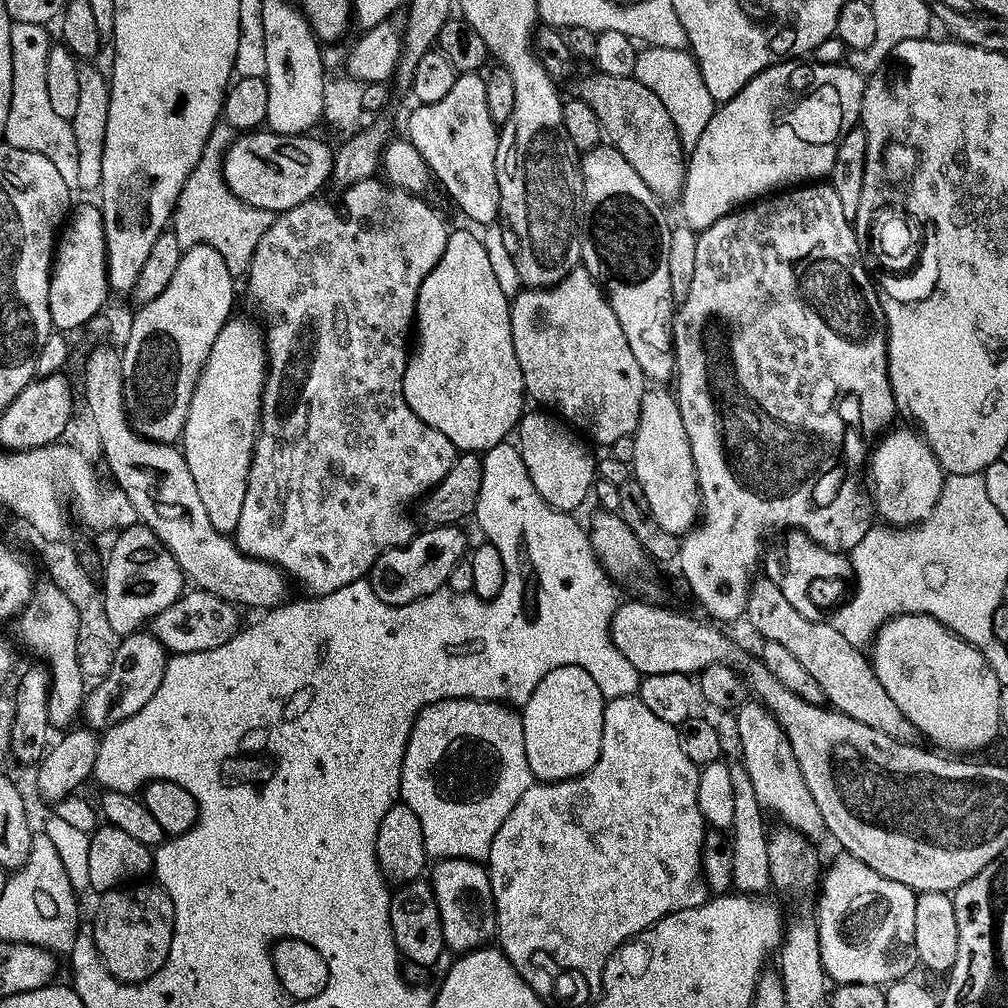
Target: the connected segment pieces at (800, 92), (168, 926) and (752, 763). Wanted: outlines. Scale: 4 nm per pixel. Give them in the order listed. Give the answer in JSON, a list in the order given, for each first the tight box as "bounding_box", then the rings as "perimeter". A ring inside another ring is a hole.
[{"bounding_box":[678,62,865,230],"perimeter":[[[777,62],[764,69],[749,82],[741,92],[737,92],[734,98],[724,100],[716,109],[716,113],[706,122],[706,130],[702,130],[702,138],[698,138],[698,146],[690,150],[686,160],[686,171],[684,174],[684,191],[678,197],[678,205],[684,211],[684,220],[695,230],[708,228],[718,218],[728,215],[729,212],[739,209],[745,202],[755,201],[765,194],[775,193],[785,186],[800,186],[805,182],[816,182],[827,177],[834,166],[836,149],[844,134],[852,128],[857,127],[860,119],[860,107],[862,106],[865,77],[859,76],[852,68],[844,68],[843,63],[838,64],[817,64],[815,62],[800,64],[804,62]]]},{"bounding_box":[90,882,174,984],"perimeter":[[[136,882],[131,886],[121,886],[112,889],[110,892],[103,893],[99,897],[100,905],[96,908],[96,917],[92,920],[92,928],[90,927],[91,939],[95,940],[96,948],[100,951],[101,958],[104,959],[104,966],[107,971],[111,972],[117,980],[125,984],[138,984],[141,980],[148,980],[161,968],[166,962],[166,958],[170,954],[170,942],[174,938],[174,902],[170,898],[170,894],[165,888],[160,887],[159,883],[151,882],[152,884],[140,884],[144,882]]]},{"bounding_box":[735,703,824,834],"perimeter":[[[752,703],[741,707],[735,713],[737,714],[735,735],[740,741],[742,763],[748,769],[750,782],[754,782],[754,794],[758,794],[758,802],[769,813],[780,812],[781,818],[784,819],[781,821],[797,831],[806,834],[823,833],[824,819],[818,810],[818,802],[814,802],[806,786],[802,770],[792,753],[792,746],[784,735],[784,729],[763,704]]]}]

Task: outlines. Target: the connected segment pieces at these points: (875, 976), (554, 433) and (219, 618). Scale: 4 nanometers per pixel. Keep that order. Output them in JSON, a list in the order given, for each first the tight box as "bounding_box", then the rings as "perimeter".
[{"bounding_box":[818,854,918,986],"perimeter":[[[847,854],[832,864],[832,869],[822,876],[820,892],[820,912],[818,911],[818,934],[820,935],[820,953],[824,963],[824,971],[829,981],[836,980],[842,984],[879,984],[887,986],[893,980],[903,980],[913,975],[912,967],[918,961],[914,951],[914,906],[917,893],[911,888],[902,886],[902,882],[890,882],[890,878],[882,878],[866,862]]]},{"bounding_box":[516,410,596,512],"perimeter":[[[536,410],[540,412],[527,411],[521,416],[516,435],[518,434],[518,447],[522,454],[523,462],[526,463],[527,473],[530,474],[534,488],[547,502],[548,505],[561,509],[563,512],[577,511],[577,507],[585,500],[587,494],[591,493],[594,486],[596,474],[594,474],[594,458],[585,444],[576,436],[573,429],[568,427],[563,421],[560,421],[551,413]]]},{"bounding_box":[150,590,238,654],"perimeter":[[[188,590],[179,600],[175,600],[170,607],[159,612],[150,621],[150,631],[156,637],[156,641],[172,654],[214,650],[214,646],[222,646],[236,636],[238,631],[236,612],[237,605],[226,602],[214,594]]]}]

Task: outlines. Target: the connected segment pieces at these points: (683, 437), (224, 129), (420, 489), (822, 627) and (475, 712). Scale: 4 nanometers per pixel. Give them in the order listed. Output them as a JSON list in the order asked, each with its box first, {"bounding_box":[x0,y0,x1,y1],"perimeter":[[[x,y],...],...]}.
[{"bounding_box":[630,391,702,534],"perimeter":[[[645,391],[640,404],[640,425],[633,440],[635,453],[630,468],[636,471],[634,478],[642,486],[642,494],[646,496],[658,526],[677,534],[691,532],[702,504],[700,483],[696,481],[694,458],[675,395]]]},{"bounding_box":[170,122,246,264],"perimeter":[[[224,122],[217,123],[216,129],[210,134],[210,138],[206,142],[204,152],[200,155],[200,161],[196,164],[196,169],[193,170],[194,178],[188,178],[190,186],[184,186],[180,191],[180,197],[176,199],[176,204],[182,204],[182,206],[176,206],[175,213],[170,221],[171,231],[176,233],[178,242],[181,249],[187,250],[194,248],[199,244],[205,244],[210,246],[222,256],[222,262],[226,264],[232,264],[234,258],[232,258],[232,250],[230,250],[230,242],[228,242],[228,236],[226,236],[226,244],[224,248],[218,246],[216,242],[216,236],[220,238],[220,232],[224,234],[224,228],[220,226],[226,226],[226,216],[222,218],[220,212],[226,212],[232,208],[234,212],[234,206],[246,206],[246,202],[236,198],[235,194],[230,191],[227,186],[227,182],[224,181],[224,175],[221,173],[221,161],[224,153],[229,148],[234,140],[234,132]]]},{"bounding_box":[234,178,458,597],"perimeter":[[[371,178],[345,187],[340,192],[337,204],[327,204],[321,198],[311,198],[279,213],[270,230],[262,234],[262,242],[258,242],[258,250],[254,250],[254,258],[246,277],[248,296],[252,299],[257,314],[264,316],[268,338],[266,334],[266,379],[258,417],[256,450],[252,454],[246,502],[242,502],[242,518],[238,518],[234,543],[245,556],[265,560],[268,564],[276,565],[291,579],[293,576],[308,591],[305,593],[313,597],[329,596],[334,590],[367,577],[372,564],[387,548],[399,548],[401,544],[408,543],[414,535],[408,507],[419,496],[427,497],[433,488],[440,485],[456,463],[458,455],[458,450],[452,445],[450,438],[446,438],[446,434],[434,430],[434,426],[426,426],[426,422],[422,422],[422,418],[418,418],[418,414],[410,410],[402,390],[404,371],[410,355],[410,329],[416,319],[418,290],[426,274],[430,274],[430,270],[434,270],[434,266],[442,258],[450,230],[448,226],[444,226],[443,218],[430,205],[420,200],[422,198],[419,195],[393,190],[387,183],[379,180],[379,184],[377,180],[379,179]]]},{"bounding_box":[746,579,917,742],"perimeter":[[[775,579],[751,581],[746,620],[756,627],[760,638],[786,646],[786,650],[802,662],[802,667],[810,673],[814,682],[818,682],[827,703],[835,711],[862,722],[862,726],[882,730],[882,734],[890,734],[890,738],[895,740],[908,742],[917,735],[916,727],[905,718],[902,710],[898,710],[898,706],[894,706],[890,694],[886,694],[886,686],[882,686],[874,664],[860,653],[863,651],[857,645],[846,642],[846,638],[842,638],[830,622],[802,618],[802,614],[786,602]]]},{"bounding_box":[400,700,534,861],"perimeter":[[[439,700],[433,704],[427,704],[416,716],[408,735],[408,745],[406,745],[406,754],[402,762],[400,800],[406,806],[410,806],[410,810],[414,810],[414,814],[418,814],[418,822],[422,822],[424,850],[429,857],[487,861],[488,851],[494,842],[494,834],[498,834],[498,826],[502,826],[502,822],[506,822],[510,810],[514,810],[514,806],[518,806],[518,798],[522,798],[522,794],[526,794],[526,790],[533,782],[534,777],[530,770],[530,762],[526,762],[524,718],[515,707],[495,700]]]}]

